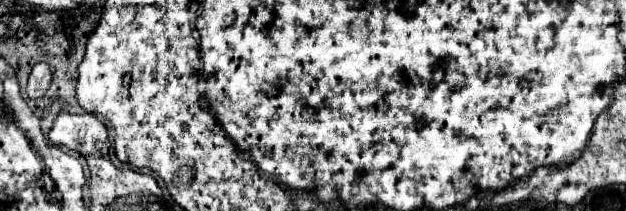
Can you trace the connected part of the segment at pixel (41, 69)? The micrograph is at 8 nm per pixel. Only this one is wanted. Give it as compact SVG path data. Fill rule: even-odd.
M37 62L28 78L26 93L29 98L41 98L49 89L52 74L47 62Z

